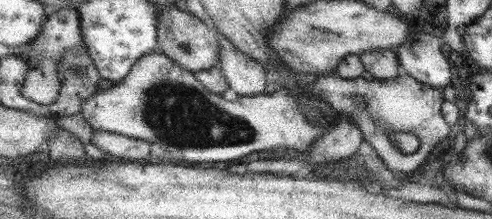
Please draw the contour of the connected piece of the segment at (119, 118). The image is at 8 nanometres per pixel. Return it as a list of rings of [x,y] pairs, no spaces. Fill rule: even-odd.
[[[161,51],[142,57],[122,82],[108,90],[99,89],[98,93],[87,101],[78,103],[77,110],[81,112],[92,130],[117,133],[151,144],[159,143],[173,157],[181,161],[191,161],[191,163],[235,161],[257,151],[271,151],[279,148],[296,150],[297,153],[309,152],[311,143],[315,144],[327,133],[319,123],[311,123],[305,117],[298,97],[291,90],[280,88],[270,94],[238,96],[234,101],[227,101],[221,94],[207,89],[194,72],[176,64]]]

